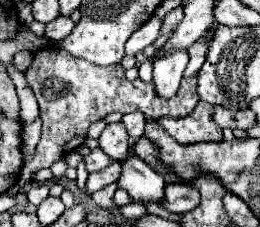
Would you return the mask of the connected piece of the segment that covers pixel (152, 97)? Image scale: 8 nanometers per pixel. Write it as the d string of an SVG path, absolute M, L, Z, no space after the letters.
M61 48L37 50L33 54L31 66L25 70L25 78L37 96L43 128L41 128L41 140L37 144L33 160L25 164L21 170L21 176L17 182L21 190L27 184L31 184L31 180L35 178L39 170L51 168L53 162L77 150L81 144L85 144L87 128L93 122L103 120L111 112L129 114L129 112L139 110L147 120L157 120L163 116L183 118L183 116L189 116L199 102L197 74L191 78L183 78L179 92L171 100L163 100L157 96L157 92L153 94L155 90L153 82L143 82L139 78L135 82L129 82L125 78L125 70L121 70L121 64L97 66L83 58L71 56L67 50L61 50Z

